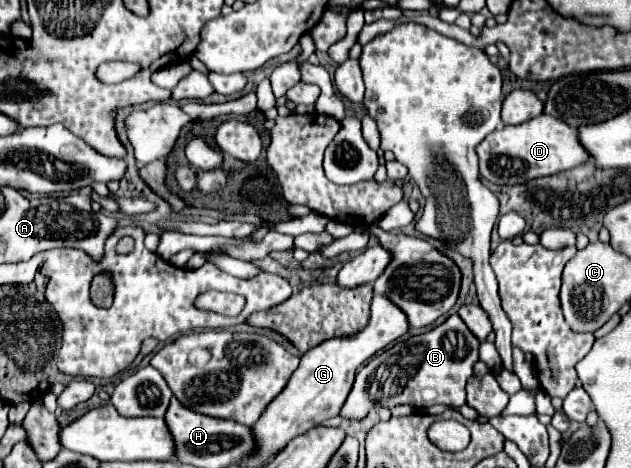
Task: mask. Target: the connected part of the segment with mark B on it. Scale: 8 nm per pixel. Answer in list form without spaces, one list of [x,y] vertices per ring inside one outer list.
[[[453,314],[437,328],[405,342],[395,342],[391,348],[361,366],[339,416],[345,420],[363,420],[375,402],[385,408],[399,404],[409,404],[413,408],[427,408],[433,404],[463,406],[465,382],[471,376],[473,364],[479,360],[477,350],[479,340],[471,334],[465,322]]]

